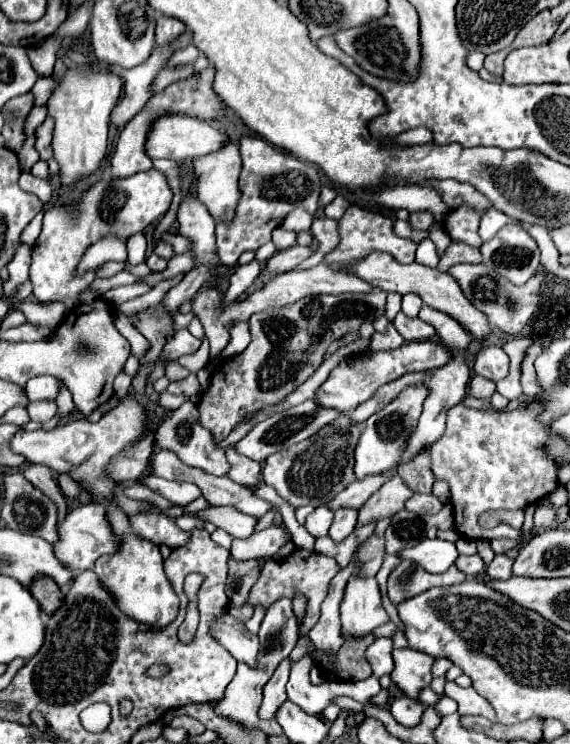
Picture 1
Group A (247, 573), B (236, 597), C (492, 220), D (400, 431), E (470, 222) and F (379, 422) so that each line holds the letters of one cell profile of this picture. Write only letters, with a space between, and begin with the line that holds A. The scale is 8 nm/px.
A B
C
D F
E

